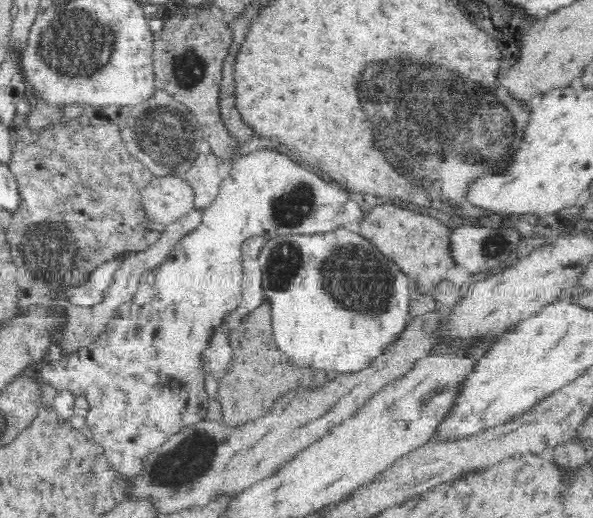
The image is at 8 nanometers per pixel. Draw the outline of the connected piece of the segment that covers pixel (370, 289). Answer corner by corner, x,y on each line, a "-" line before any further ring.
334,229
326,233
314,233
314,235
285,235
272,239
265,239
264,247
262,247
258,262
263,275
263,289
265,296
270,299
270,307
272,310
272,320
274,329
274,341
280,346
280,351
288,353
290,357
294,357
300,365
310,363
314,367
320,369
334,369
334,371
358,371
364,369
370,361
374,360
376,355
384,353
384,347
392,341
392,337
396,337
404,325
406,319
410,317
408,307
410,299
416,294
416,289
409,278
396,266
394,261
391,261
383,253
380,253
367,239
356,233
350,233
346,229

